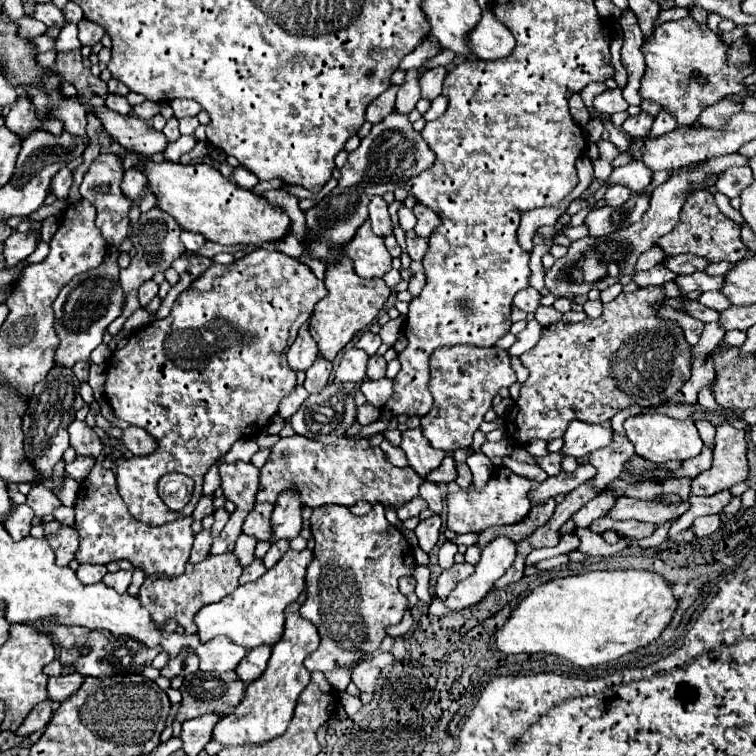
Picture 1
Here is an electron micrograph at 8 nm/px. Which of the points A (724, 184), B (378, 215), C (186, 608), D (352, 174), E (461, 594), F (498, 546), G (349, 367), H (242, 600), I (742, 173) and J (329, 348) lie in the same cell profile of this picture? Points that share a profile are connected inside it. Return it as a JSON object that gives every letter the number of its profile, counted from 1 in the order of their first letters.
{"A":1,"B":2,"C":3,"D":4,"E":5,"F":5,"G":6,"H":7,"I":1,"J":8}

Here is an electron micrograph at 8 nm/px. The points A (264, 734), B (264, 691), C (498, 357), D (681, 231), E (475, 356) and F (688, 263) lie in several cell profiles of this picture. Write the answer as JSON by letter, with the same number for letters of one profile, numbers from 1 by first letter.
{"A":1,"B":1,"C":2,"D":3,"E":2,"F":4}

